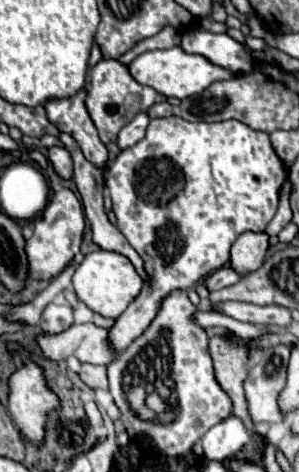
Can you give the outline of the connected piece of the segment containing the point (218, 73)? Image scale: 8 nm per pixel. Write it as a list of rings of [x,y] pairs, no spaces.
[[[173,46],[169,50],[151,50],[151,52],[139,54],[129,64],[129,72],[139,84],[151,86],[159,94],[163,94],[167,98],[179,98],[179,100],[203,92],[215,80],[231,80],[233,78],[233,74],[229,70],[211,64],[207,58],[203,58],[199,54],[187,54],[179,46]]]

